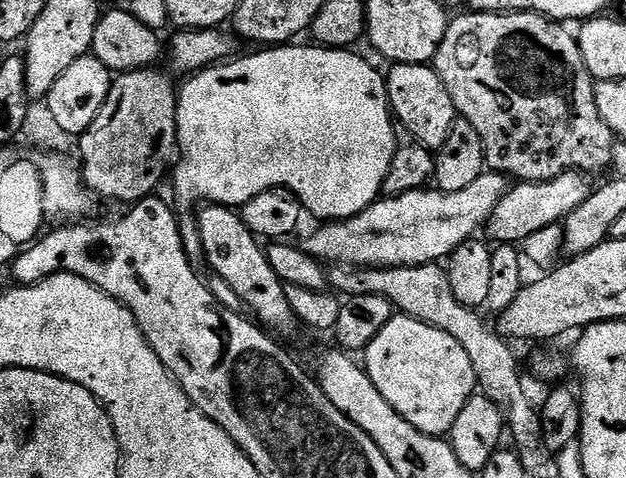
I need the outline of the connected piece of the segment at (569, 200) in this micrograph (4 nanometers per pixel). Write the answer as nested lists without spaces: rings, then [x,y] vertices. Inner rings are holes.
[[[569,170],[547,182],[518,182],[511,185],[500,204],[496,204],[488,223],[488,231],[495,238],[493,241],[498,244],[522,244],[528,236],[532,236],[532,232],[559,225],[588,200],[592,193],[590,182],[587,175]]]

